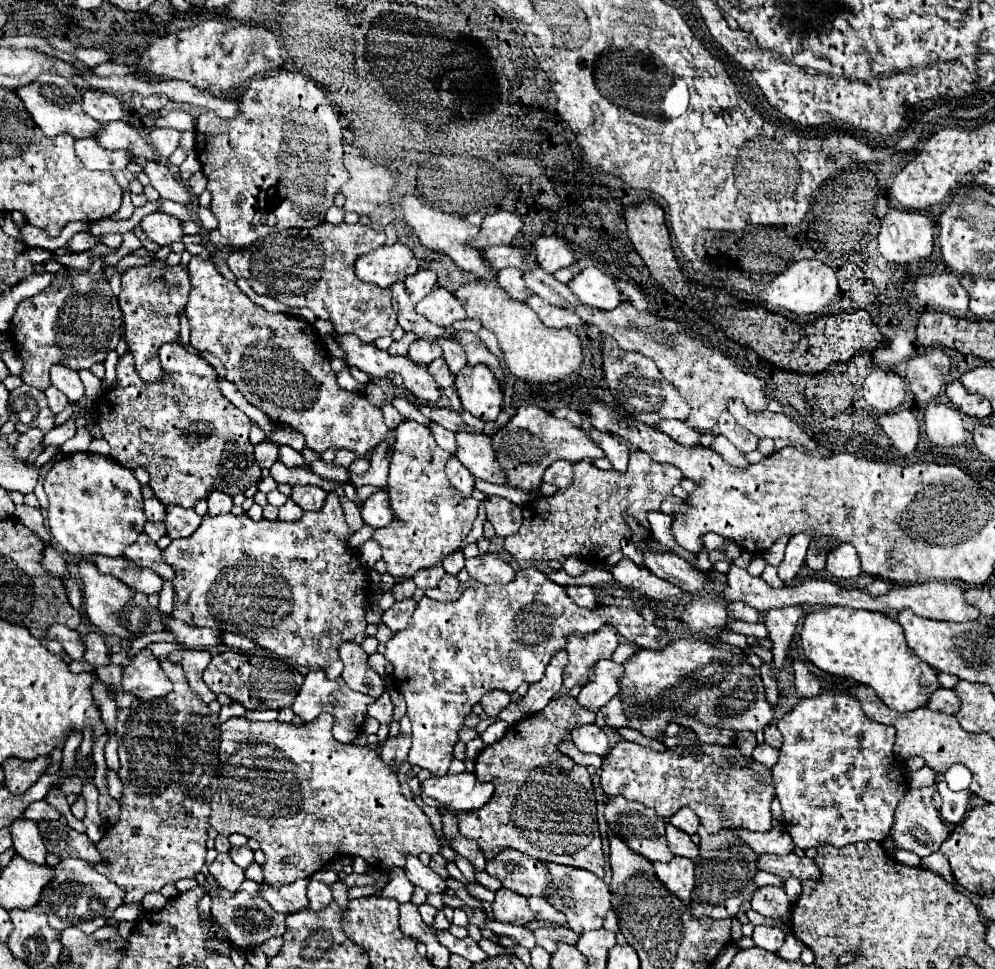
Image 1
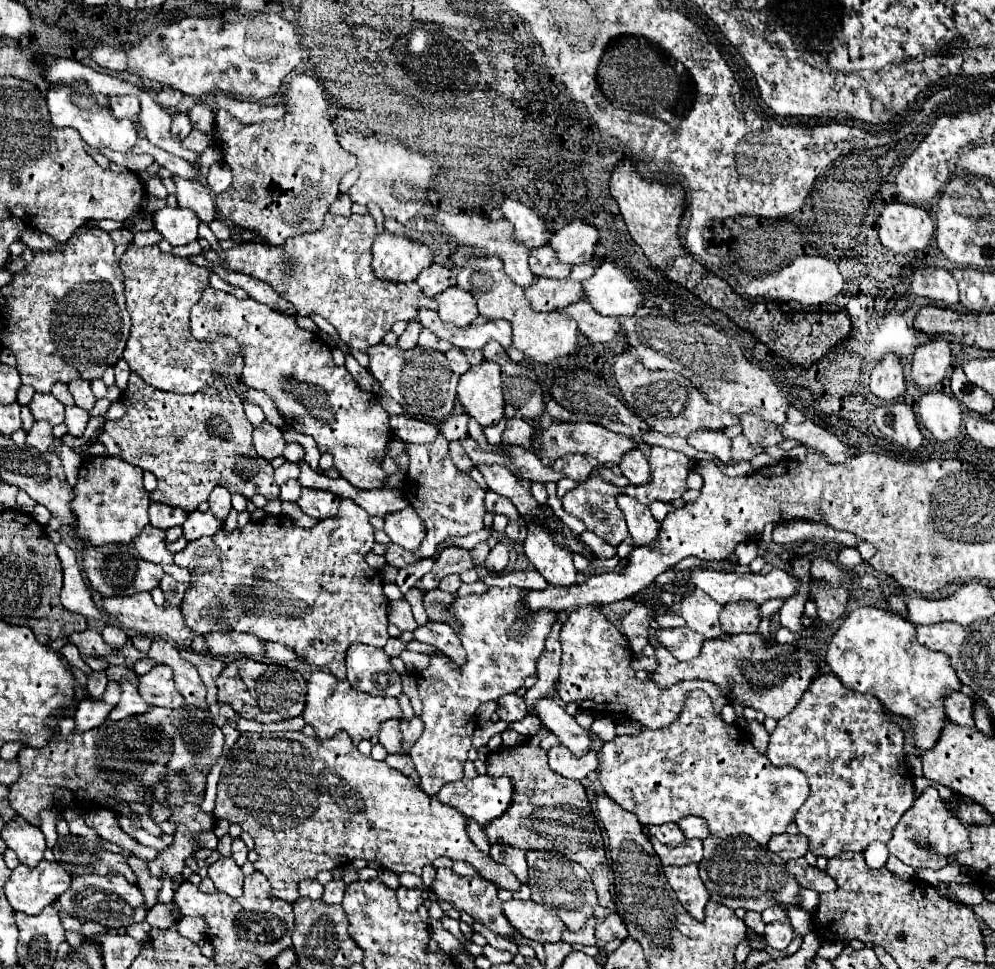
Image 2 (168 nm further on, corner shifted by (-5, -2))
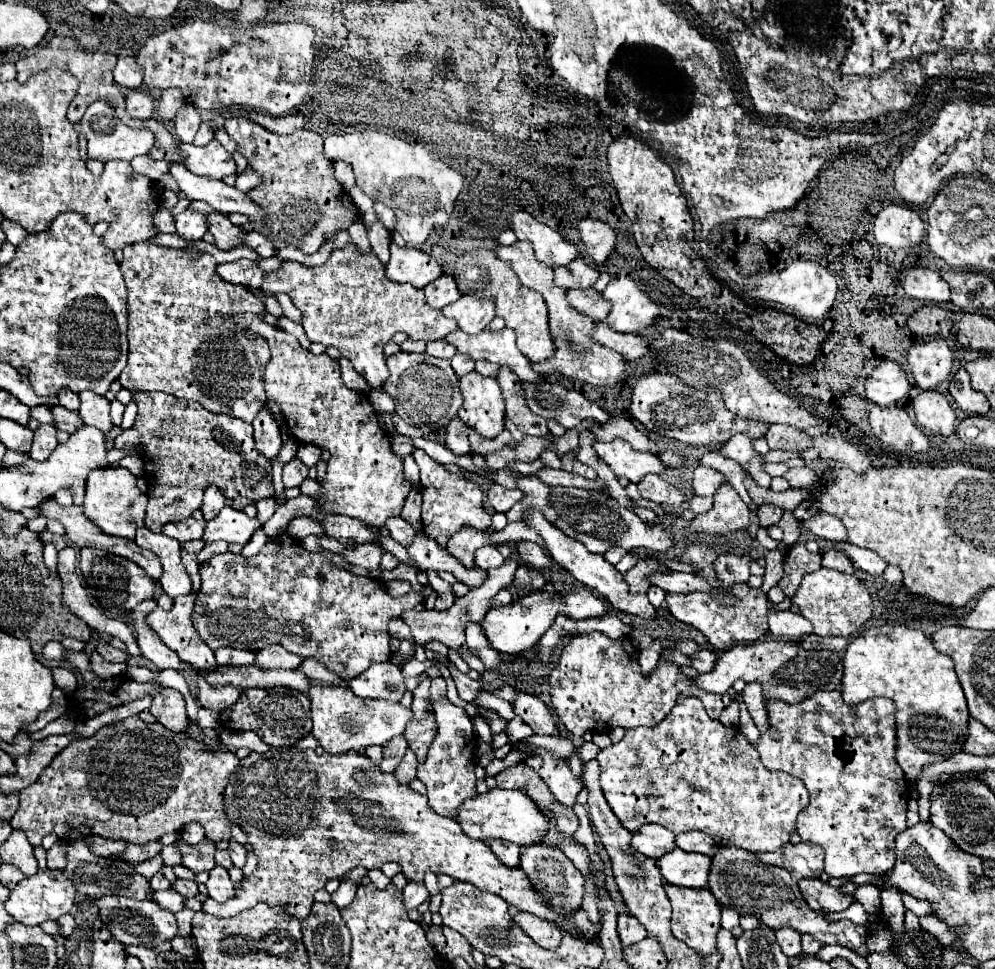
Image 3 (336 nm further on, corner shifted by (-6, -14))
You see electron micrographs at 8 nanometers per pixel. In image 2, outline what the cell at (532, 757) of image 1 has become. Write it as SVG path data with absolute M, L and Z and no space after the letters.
M540 727L538 733L526 737L522 745L502 747L488 755L488 773L506 775L512 779L514 803L510 803L510 811L506 811L502 819L494 819L494 823L488 823L484 827L484 833L490 845L506 843L522 851L558 851L558 855L574 859L574 863L582 865L590 873L594 887L598 889L596 893L600 897L600 905L608 907L613 899L610 886L614 882L614 874L606 859L602 831L590 807L586 787L576 779L566 779L550 771L546 751L540 747L540 741L548 735L550 731L546 731L546 727Z

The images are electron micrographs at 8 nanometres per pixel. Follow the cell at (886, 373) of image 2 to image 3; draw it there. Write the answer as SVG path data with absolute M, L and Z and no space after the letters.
M883 359L865 381L865 395L879 407L889 407L901 401L909 391L909 381L899 363Z

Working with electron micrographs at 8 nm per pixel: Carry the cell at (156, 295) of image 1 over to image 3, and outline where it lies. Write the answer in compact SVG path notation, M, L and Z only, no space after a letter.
M139 241L123 249L121 273L129 291L129 359L119 375L119 383L131 391L161 391L185 401L197 401L207 411L225 413L243 421L253 421L257 411L265 405L263 367L267 367L269 347L261 335L251 335L235 327L227 315L251 311L259 317L265 315L265 305L247 287L223 281L217 275L217 261L209 253L193 253L161 247L153 241Z

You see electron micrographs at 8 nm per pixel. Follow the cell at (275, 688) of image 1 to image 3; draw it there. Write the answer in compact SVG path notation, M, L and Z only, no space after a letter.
M245 689L239 701L221 711L221 727L229 731L253 731L269 747L293 747L311 733L309 697L295 689Z

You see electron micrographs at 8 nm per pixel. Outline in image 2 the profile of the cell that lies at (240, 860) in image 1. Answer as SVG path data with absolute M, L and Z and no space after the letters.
M234 839L234 843L232 843L232 859L238 865L244 865L248 861L248 847L244 845L242 839Z

